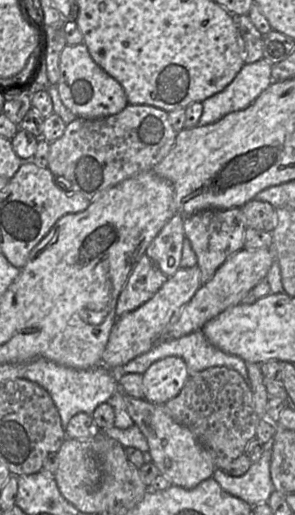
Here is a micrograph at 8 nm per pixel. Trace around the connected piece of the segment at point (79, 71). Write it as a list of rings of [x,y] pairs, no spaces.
[[[67,44],[60,54],[59,68],[56,87],[60,99],[77,118],[105,118],[119,113],[129,104],[121,84],[93,60],[85,44]]]

